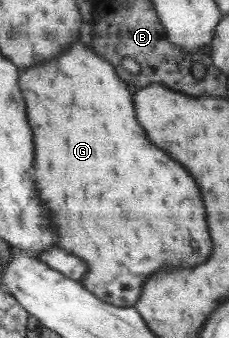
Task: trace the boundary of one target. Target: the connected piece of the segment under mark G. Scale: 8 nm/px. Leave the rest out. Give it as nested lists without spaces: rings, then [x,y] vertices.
[[[72,44],[68,52],[44,62],[44,66],[22,72],[22,96],[30,98],[26,108],[30,108],[30,124],[38,132],[38,180],[42,180],[42,196],[46,196],[50,212],[54,212],[54,224],[62,228],[62,250],[88,262],[86,277],[78,280],[86,290],[108,304],[133,307],[146,276],[158,272],[158,268],[192,269],[210,256],[212,244],[198,184],[164,150],[150,144],[134,116],[128,86],[116,76],[108,59],[96,56],[84,44]]]

